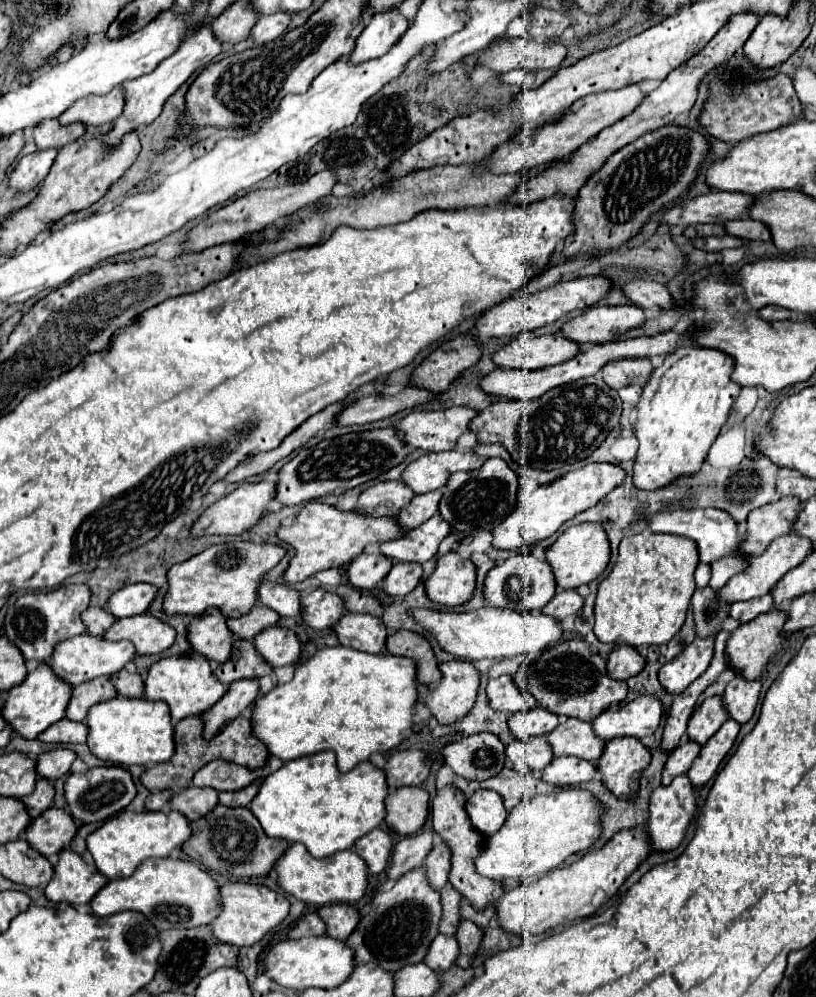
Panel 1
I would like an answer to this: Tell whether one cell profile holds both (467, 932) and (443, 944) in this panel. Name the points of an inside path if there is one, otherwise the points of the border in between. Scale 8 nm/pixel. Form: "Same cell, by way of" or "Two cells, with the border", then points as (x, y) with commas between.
Two cells, with the border (455, 935), (458, 938), (458, 943), (460, 946), (460, 954), (458, 955), (458, 959), (456, 959), (456, 964)

